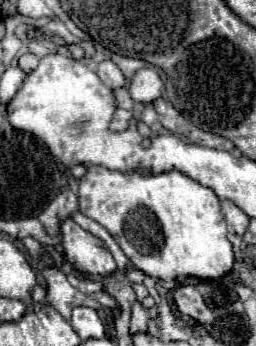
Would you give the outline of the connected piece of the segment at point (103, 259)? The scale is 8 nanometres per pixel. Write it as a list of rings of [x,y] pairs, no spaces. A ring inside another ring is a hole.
[[[71,217],[61,221],[61,237],[65,257],[75,269],[89,275],[109,275],[115,271],[115,259],[105,243],[79,227]]]

